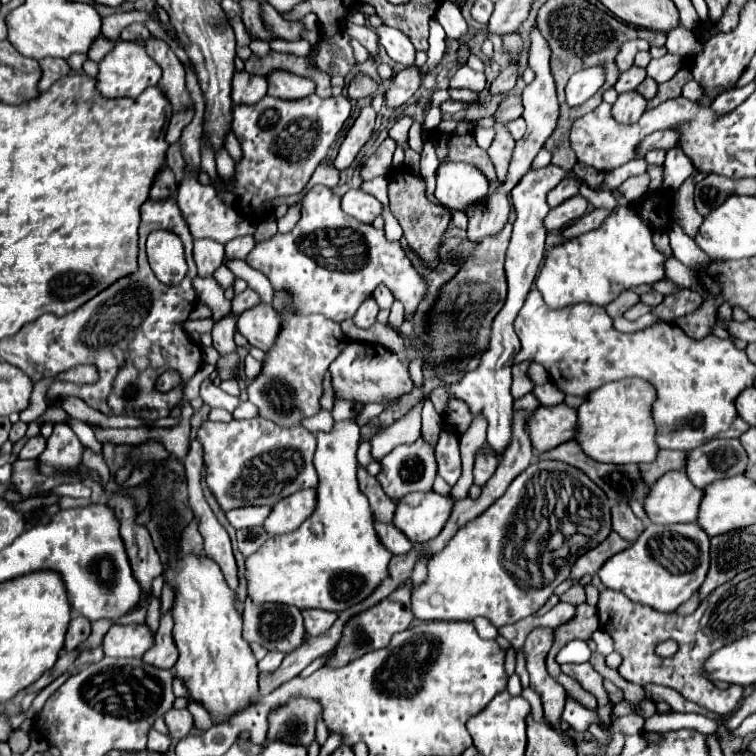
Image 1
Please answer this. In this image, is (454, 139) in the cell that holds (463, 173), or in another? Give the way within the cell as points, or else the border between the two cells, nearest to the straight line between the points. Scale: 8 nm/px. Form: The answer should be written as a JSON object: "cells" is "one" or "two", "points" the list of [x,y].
{"cells":"two","points":[[442,163],[470,164],[477,168],[477,170],[480,170],[488,181]]}

